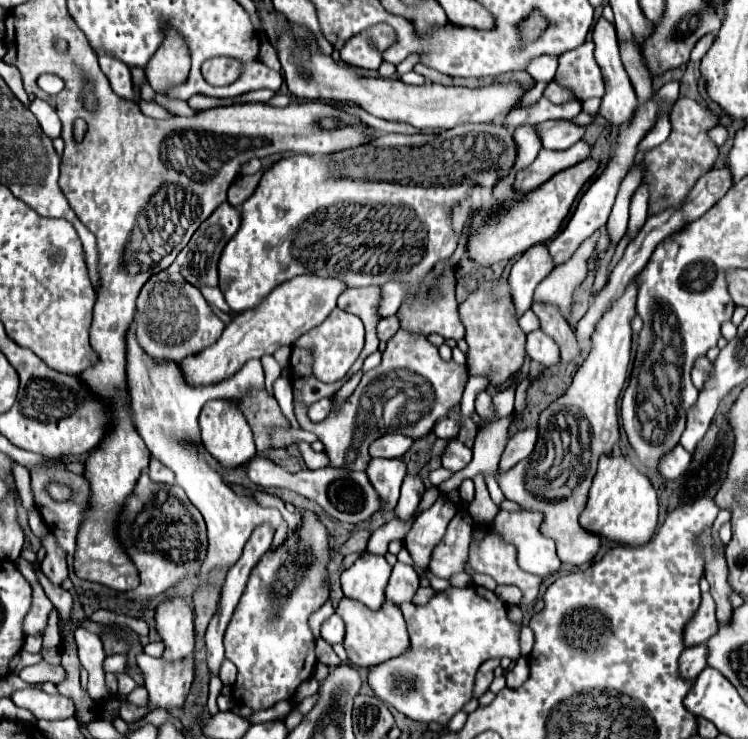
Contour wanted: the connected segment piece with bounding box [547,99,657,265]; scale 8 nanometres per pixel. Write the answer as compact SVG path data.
M651 99L649 103L639 105L637 111L635 111L633 121L629 123L629 127L623 129L623 131L619 131L617 147L615 147L613 153L611 153L611 163L609 163L607 169L603 171L603 175L599 175L599 177L591 183L591 187L585 191L585 195L581 197L581 201L579 201L575 213L571 215L571 219L569 219L569 223L567 223L567 227L565 227L555 239L551 239L551 241L547 243L549 255L551 255L551 259L553 259L555 265L561 265L561 263L569 261L569 259L573 257L573 253L579 249L579 245L581 245L587 237L591 237L599 227L603 227L603 225L607 223L609 213L611 213L611 207L613 207L613 203L615 203L615 195L617 195L619 183L621 183L621 179L625 177L627 169L629 169L631 163L633 163L633 157L635 157L635 151L637 151L637 145L639 145L641 137L655 125L655 121L657 121L657 103Z

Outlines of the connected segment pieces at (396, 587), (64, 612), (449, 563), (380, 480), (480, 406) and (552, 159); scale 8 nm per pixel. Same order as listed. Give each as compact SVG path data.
M397 563L393 567L391 579L389 579L389 585L385 591L387 599L395 605L409 603L409 601L413 601L413 595L417 593L417 589L419 589L419 575L415 573L415 569L411 565Z
M35 563L35 569L37 569L37 577L39 577L39 581L41 581L47 597L51 599L51 603L53 603L55 609L59 611L59 623L61 623L61 621L63 621L63 623L69 621L69 619L71 619L71 611L73 611L73 595L71 595L69 591L65 591L63 587L51 585L51 583L47 581L47 577L41 573L39 563Z
M459 511L457 517L453 517L449 523L445 539L435 547L429 563L429 569L435 577L449 579L451 575L465 571L469 541L473 533L473 519L467 515L469 513Z
M371 459L365 473L379 495L381 513L391 513L399 501L399 489L405 479L403 459Z
M487 389L479 391L477 393L477 399L475 399L475 409L479 413L479 417L483 419L483 425L489 423L489 419L493 417L493 405L491 405L491 393Z
M579 141L577 145L573 145L571 149L565 149L565 151L549 151L549 149L541 149L537 159L517 171L515 175L515 183L513 183L513 189L517 195L527 195L535 189L541 187L541 183L549 181L555 173L587 159L591 153L591 147L585 143L585 141Z

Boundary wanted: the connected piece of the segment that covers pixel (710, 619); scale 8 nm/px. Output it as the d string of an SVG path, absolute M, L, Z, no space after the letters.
M703 593L701 607L695 613L695 617L691 619L691 625L685 627L683 641L687 647L707 643L711 639L711 635L715 635L717 631L719 631L719 623L715 619L715 601L709 593Z

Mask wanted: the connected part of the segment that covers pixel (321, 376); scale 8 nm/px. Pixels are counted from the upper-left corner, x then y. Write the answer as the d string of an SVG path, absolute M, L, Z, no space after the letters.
M335 308L315 331L307 331L305 335L301 335L301 339L297 339L295 345L311 351L315 377L322 382L333 383L341 380L341 377L349 371L349 367L355 363L363 349L364 341L365 329L362 321L353 314Z

